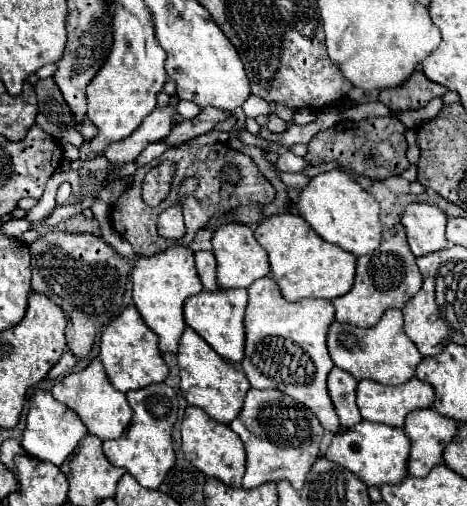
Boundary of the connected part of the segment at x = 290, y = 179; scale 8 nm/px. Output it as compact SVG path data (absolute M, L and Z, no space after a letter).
M275 166L275 172L277 172L277 176L281 178L281 182L285 182L285 186L303 188L303 186L309 182L309 178L307 178L307 176L303 176L303 174L289 174L289 172L281 172L277 166Z

